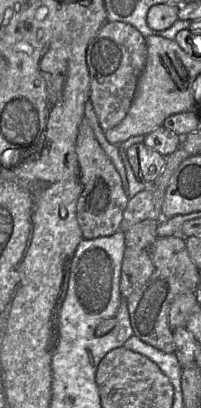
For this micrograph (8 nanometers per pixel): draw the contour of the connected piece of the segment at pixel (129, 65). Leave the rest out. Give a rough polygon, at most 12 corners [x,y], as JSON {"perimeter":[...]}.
{"perimeter":[[107,21],[89,43],[90,101],[104,131],[125,118],[146,38]]}

